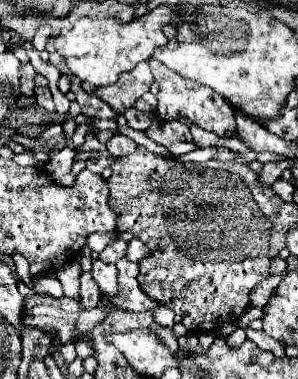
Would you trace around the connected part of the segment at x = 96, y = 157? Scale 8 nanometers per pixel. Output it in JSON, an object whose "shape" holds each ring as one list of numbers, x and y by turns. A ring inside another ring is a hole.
{"shape":[[92,151,90,159,86,161,86,169,88,169,88,171,92,171,92,173,98,173,98,175,100,175,104,169,112,167,116,161,120,161,120,157,104,155,104,153,100,153,100,151]]}

